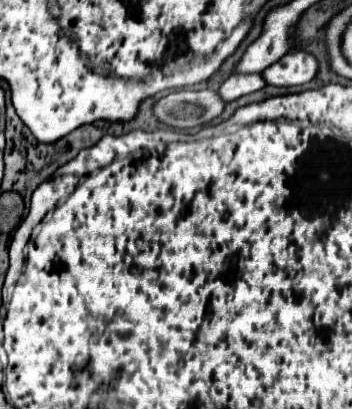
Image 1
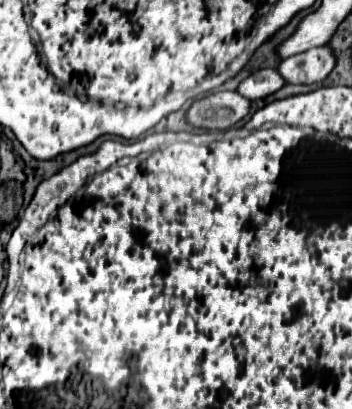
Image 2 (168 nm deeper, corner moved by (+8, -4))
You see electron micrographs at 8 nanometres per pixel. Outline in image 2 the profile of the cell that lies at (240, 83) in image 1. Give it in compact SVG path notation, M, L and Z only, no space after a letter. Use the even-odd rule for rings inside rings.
M264 68L254 72L252 76L248 76L240 86L238 92L244 94L250 100L258 100L258 98L266 98L274 92L278 92L284 86L284 78L280 78L278 70L274 68Z

